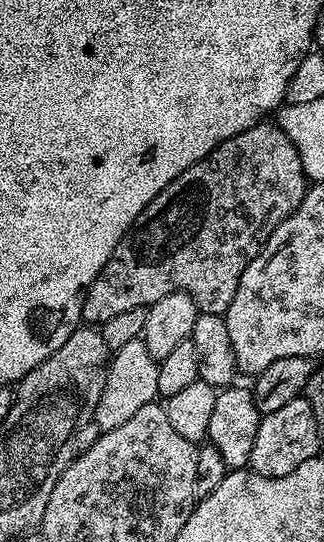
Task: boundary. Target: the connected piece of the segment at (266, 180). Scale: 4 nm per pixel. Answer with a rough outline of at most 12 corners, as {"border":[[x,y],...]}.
{"border":[[276,123],[144,207],[82,304],[225,314],[307,188]]}

